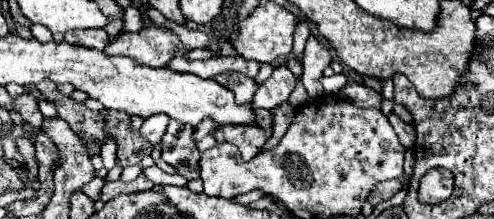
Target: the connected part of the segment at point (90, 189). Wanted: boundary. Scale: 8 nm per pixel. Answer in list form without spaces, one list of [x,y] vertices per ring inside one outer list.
[[[93,177],[89,183],[83,185],[81,191],[83,191],[85,195],[89,195],[93,201],[97,201],[97,199],[99,199],[99,191],[101,191],[103,185],[105,185],[105,181],[103,181],[101,177]]]

